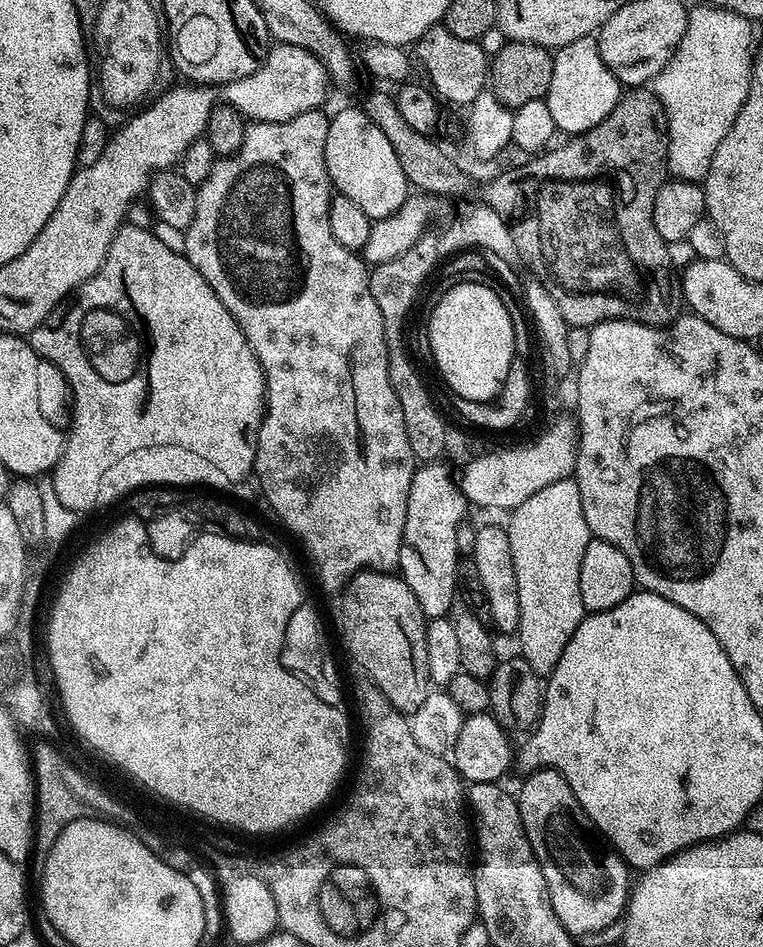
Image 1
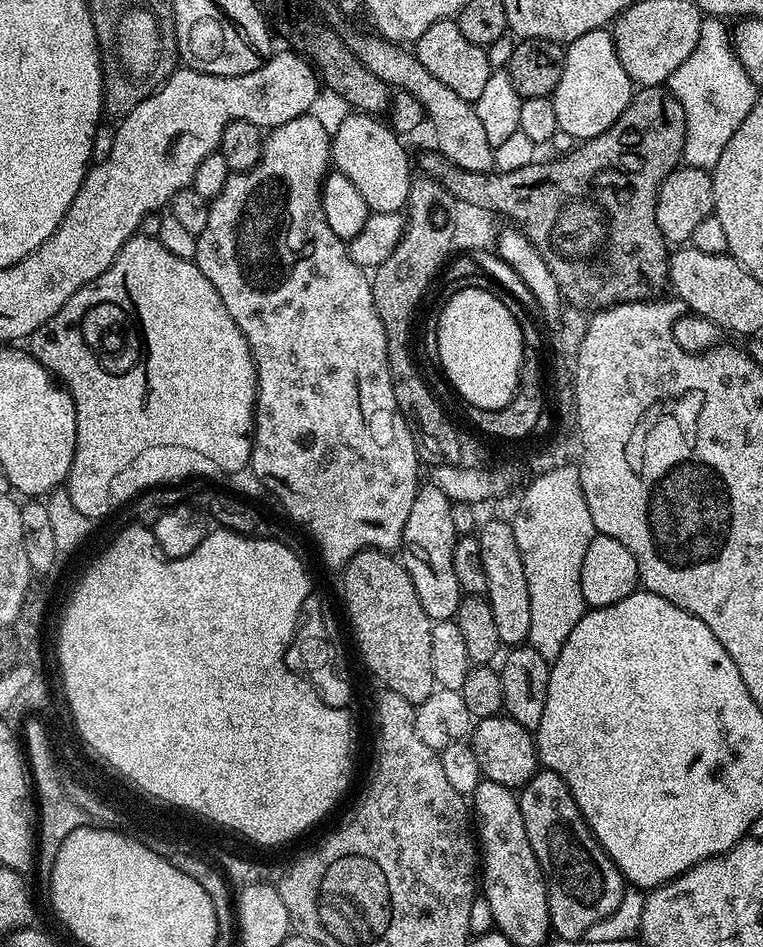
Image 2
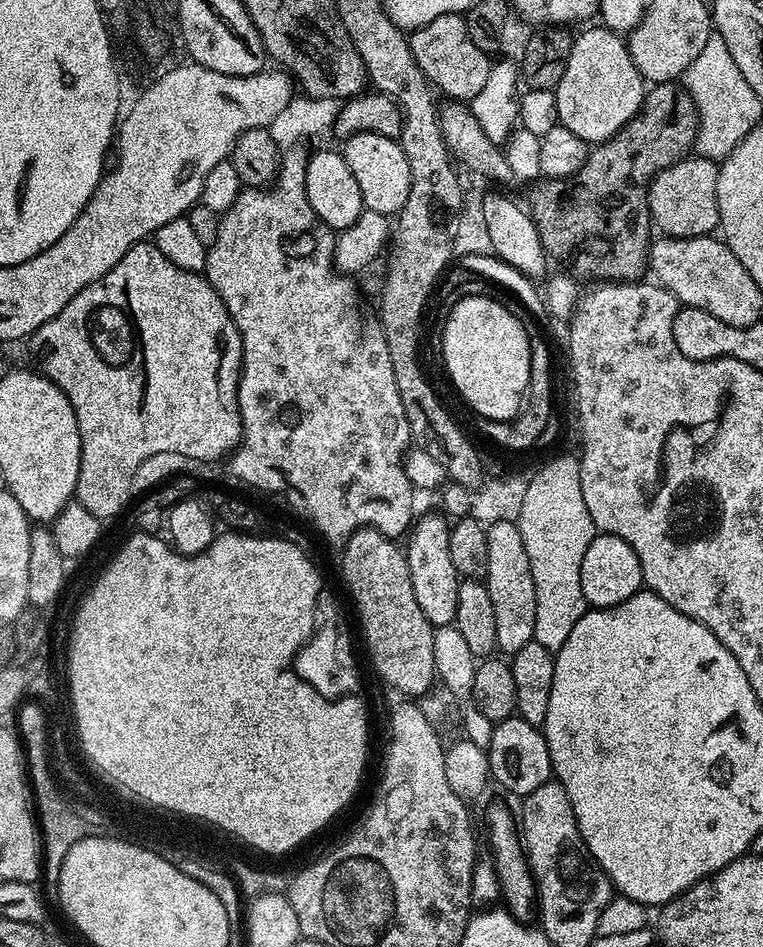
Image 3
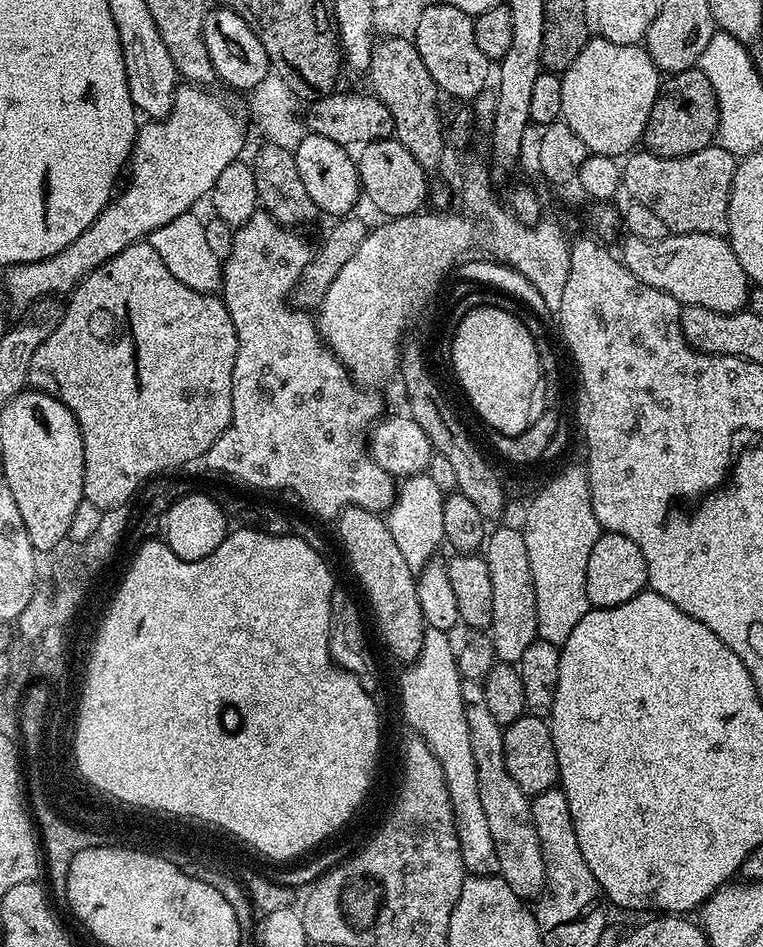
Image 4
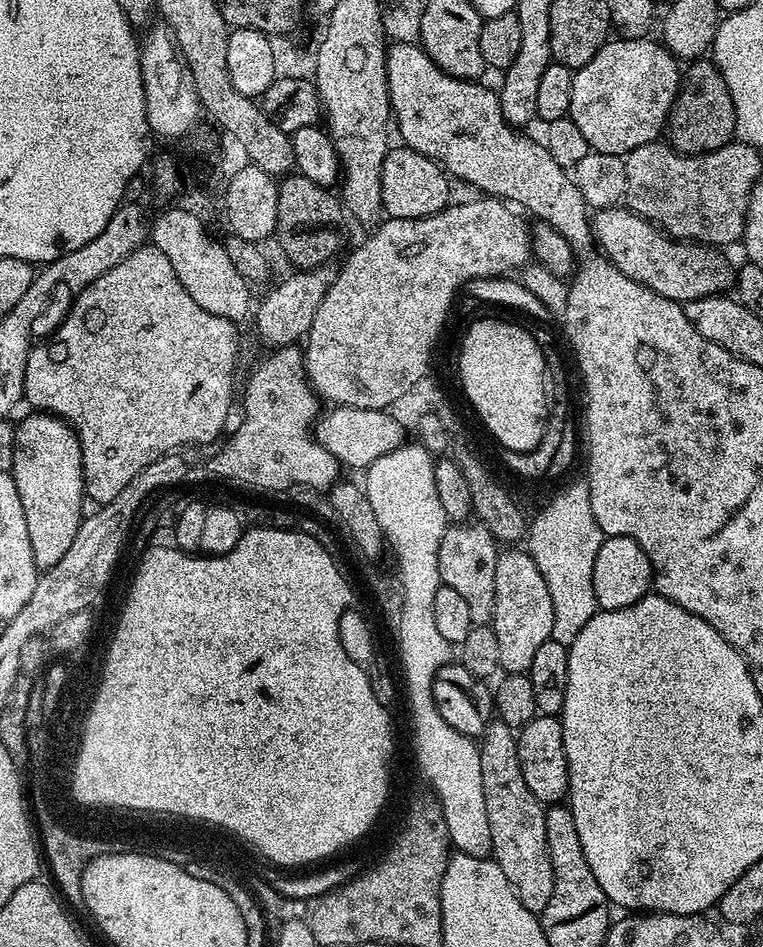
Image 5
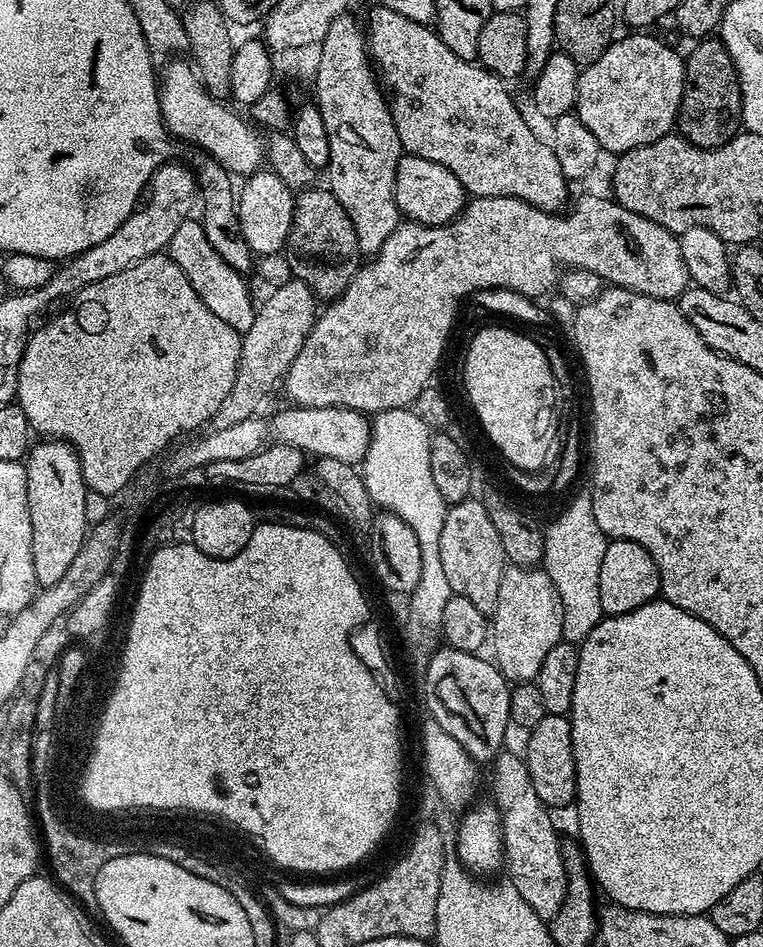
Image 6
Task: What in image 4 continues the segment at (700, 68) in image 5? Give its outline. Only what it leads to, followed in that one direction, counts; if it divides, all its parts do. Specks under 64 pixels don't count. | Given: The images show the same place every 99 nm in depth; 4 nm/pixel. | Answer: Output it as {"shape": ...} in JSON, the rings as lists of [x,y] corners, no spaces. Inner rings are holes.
{"shape":[[[699,67],[688,68],[685,72],[669,75],[663,81],[650,110],[648,128],[642,140],[647,151],[655,156],[678,158],[689,156],[709,147],[715,141],[718,130],[718,102],[714,90]],[[648,143],[648,144],[647,144]]]}

